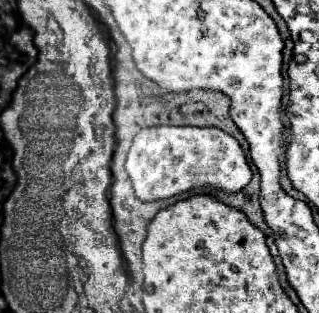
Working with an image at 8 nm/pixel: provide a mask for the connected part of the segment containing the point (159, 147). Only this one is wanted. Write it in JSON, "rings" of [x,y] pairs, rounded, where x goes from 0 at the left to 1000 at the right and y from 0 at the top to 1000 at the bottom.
{"rings":[[[483,403],[445,409],[401,486],[395,550],[439,639],[514,639],[614,594],[677,594],[708,613],[752,613],[790,569],[752,460],[683,409]]]}

